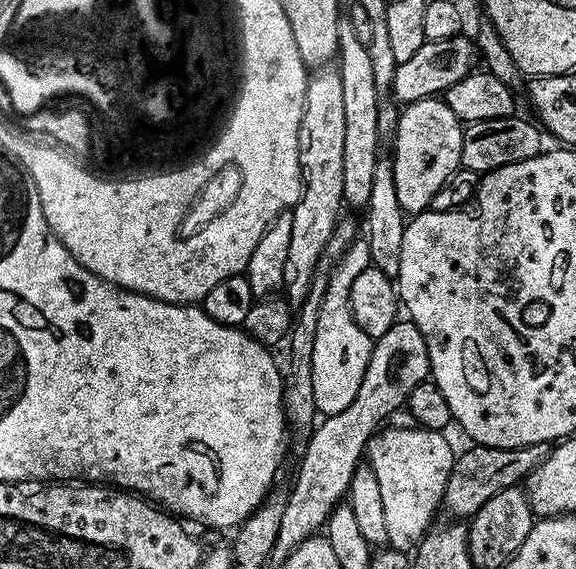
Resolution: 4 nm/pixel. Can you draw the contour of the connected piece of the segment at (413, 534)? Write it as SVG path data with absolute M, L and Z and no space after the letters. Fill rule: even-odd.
M422 426L387 427L371 437L365 456L381 491L388 545L398 545L396 543L401 540L402 547L411 550L416 547L417 541L428 535L430 528L427 527L435 516L435 507L440 507L457 452L446 448L443 432L429 431Z

